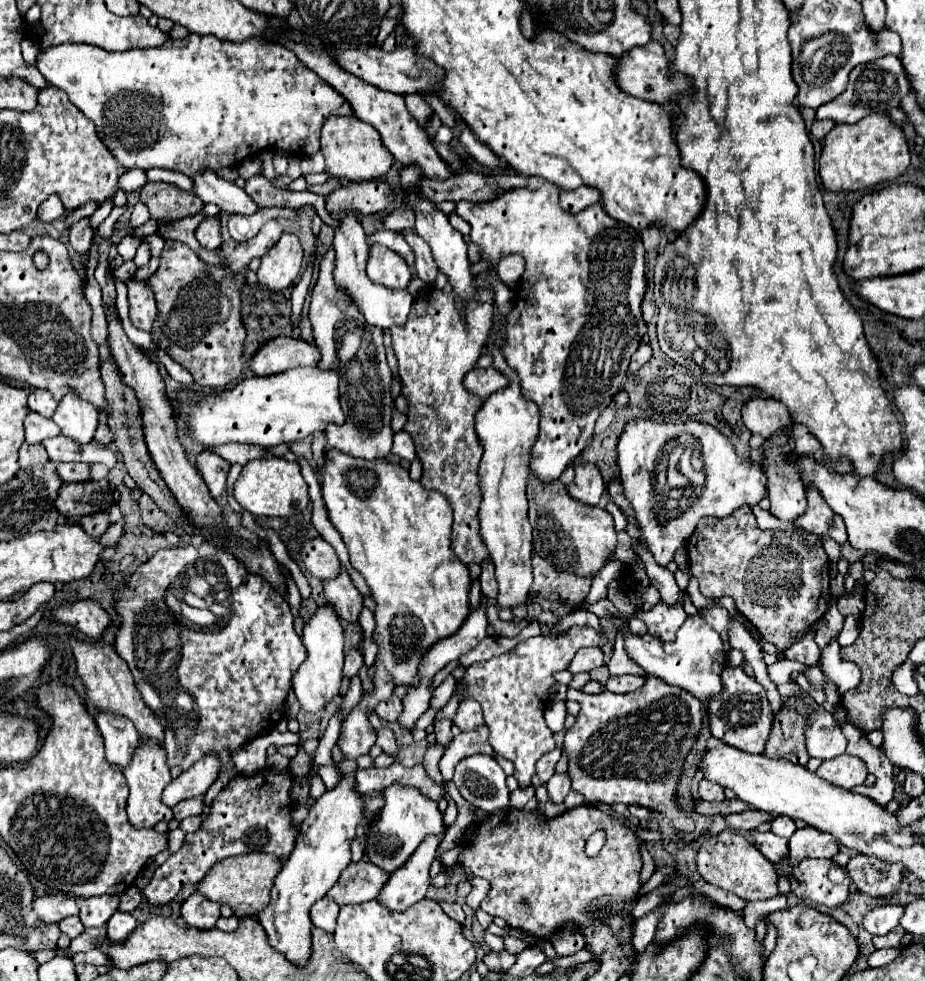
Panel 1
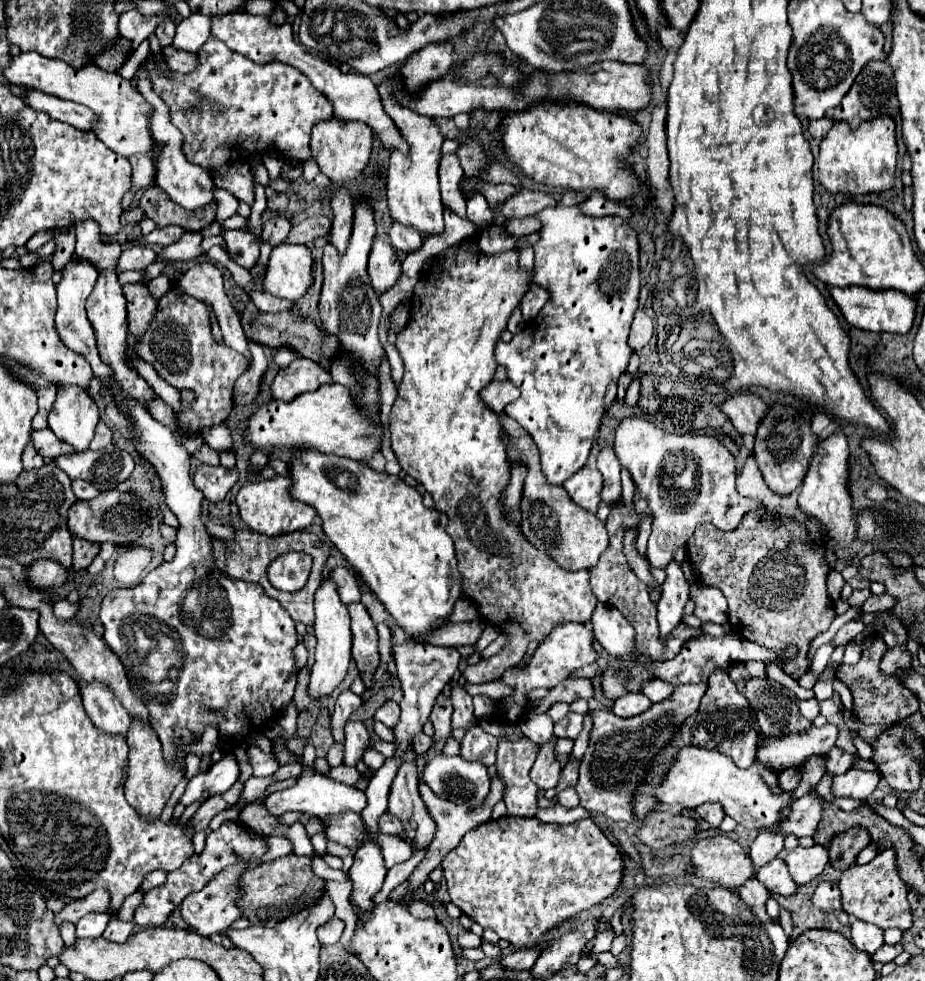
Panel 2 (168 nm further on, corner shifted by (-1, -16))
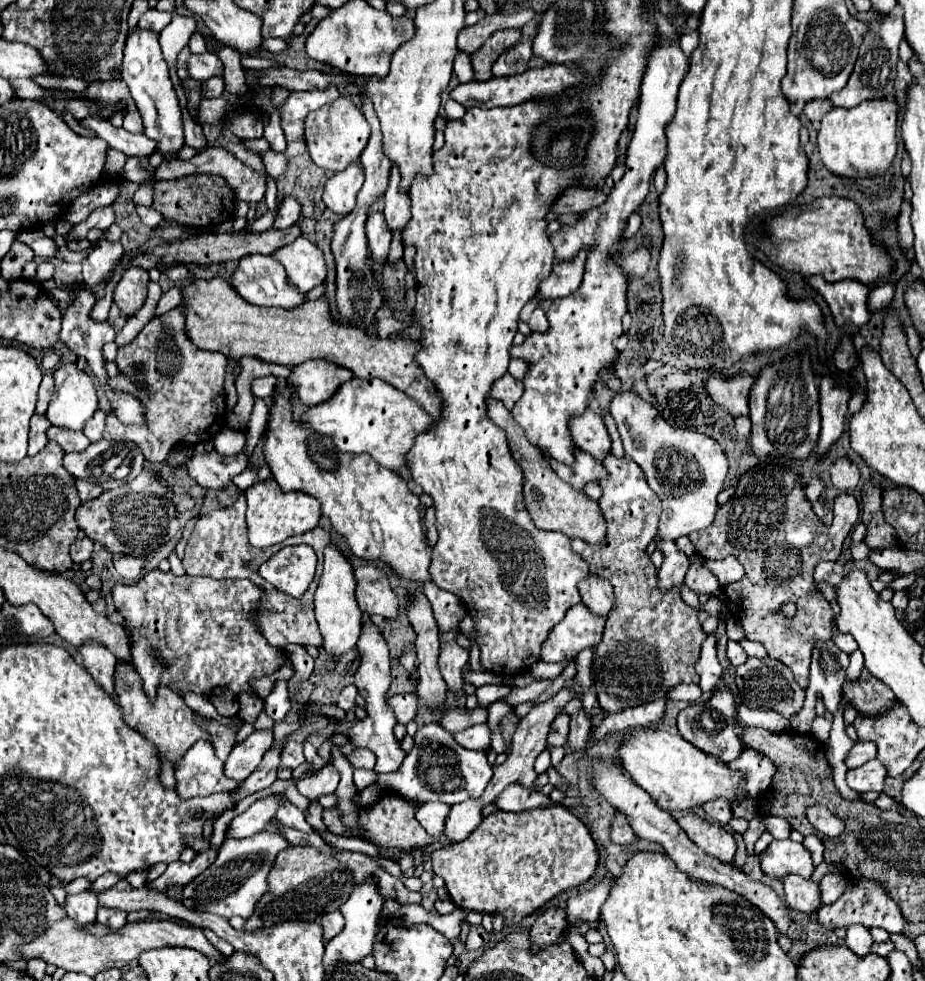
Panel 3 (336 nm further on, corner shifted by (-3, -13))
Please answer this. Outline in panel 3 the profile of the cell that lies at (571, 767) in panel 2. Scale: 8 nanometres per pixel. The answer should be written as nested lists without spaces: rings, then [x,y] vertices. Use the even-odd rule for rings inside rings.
[[[585,709],[573,713],[571,721],[569,721],[569,737],[567,737],[569,749],[583,751],[587,735],[589,735],[589,729],[591,729],[591,717],[585,713]]]

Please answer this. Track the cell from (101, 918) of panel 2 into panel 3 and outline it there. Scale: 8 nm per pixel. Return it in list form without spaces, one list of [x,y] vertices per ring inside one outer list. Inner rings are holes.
[[[81,891],[77,895],[67,895],[65,897],[65,911],[67,911],[67,915],[73,917],[81,925],[95,923],[97,907],[99,907],[97,895],[91,893],[91,891]]]

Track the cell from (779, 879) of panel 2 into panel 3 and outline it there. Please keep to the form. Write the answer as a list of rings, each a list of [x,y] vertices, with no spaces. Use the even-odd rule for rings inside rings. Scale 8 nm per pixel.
[[[789,875],[789,877],[785,877],[783,885],[785,885],[785,901],[791,909],[807,913],[807,915],[819,909],[821,899],[819,899],[817,883],[797,877],[797,875]]]

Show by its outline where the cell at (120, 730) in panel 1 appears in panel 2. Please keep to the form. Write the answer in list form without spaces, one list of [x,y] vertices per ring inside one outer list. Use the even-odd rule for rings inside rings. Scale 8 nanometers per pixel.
[[[99,684],[81,686],[81,696],[87,716],[99,730],[111,736],[127,736],[131,718],[107,688],[99,688]]]

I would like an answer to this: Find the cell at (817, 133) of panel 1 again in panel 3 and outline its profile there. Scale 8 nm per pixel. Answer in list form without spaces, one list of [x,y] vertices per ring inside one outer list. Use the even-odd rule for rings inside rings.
[[[819,99],[819,101],[809,101],[809,103],[805,103],[805,115],[811,119],[811,123],[819,123],[821,121],[821,117],[831,109],[833,105],[831,105],[831,101],[829,99]]]

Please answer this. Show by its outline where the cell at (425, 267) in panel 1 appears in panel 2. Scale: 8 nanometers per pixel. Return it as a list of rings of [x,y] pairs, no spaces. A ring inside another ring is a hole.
[[[393,222],[393,226],[391,226],[389,238],[391,238],[391,246],[393,246],[395,250],[405,252],[405,254],[417,252],[417,250],[421,250],[421,246],[423,246],[423,238],[415,232],[415,228],[407,228],[407,226],[395,224],[395,222]]]

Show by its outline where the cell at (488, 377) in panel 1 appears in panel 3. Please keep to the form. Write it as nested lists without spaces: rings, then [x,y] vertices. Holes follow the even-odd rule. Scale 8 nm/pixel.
[[[505,373],[503,377],[499,377],[493,385],[491,385],[491,393],[493,399],[503,401],[503,405],[507,409],[513,409],[513,405],[517,403],[517,399],[523,395],[523,383],[513,379],[511,373]]]

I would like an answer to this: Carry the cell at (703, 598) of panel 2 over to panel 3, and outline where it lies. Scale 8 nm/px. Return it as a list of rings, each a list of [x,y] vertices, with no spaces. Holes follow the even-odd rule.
[[[697,553],[689,557],[689,569],[685,575],[685,585],[695,593],[707,593],[709,597],[719,595],[719,581],[717,577],[705,567],[705,559]]]

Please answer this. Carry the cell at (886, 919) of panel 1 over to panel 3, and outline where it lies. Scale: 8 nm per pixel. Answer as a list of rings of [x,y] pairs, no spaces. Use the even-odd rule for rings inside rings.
[[[851,925],[847,929],[847,935],[845,935],[845,945],[853,953],[857,953],[857,955],[867,955],[867,953],[871,953],[873,939],[869,937],[867,927],[863,927],[863,925]]]

